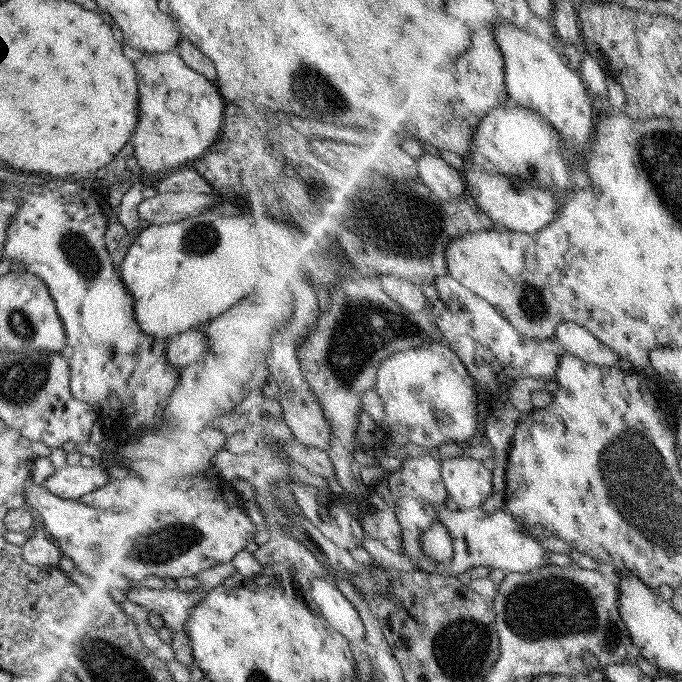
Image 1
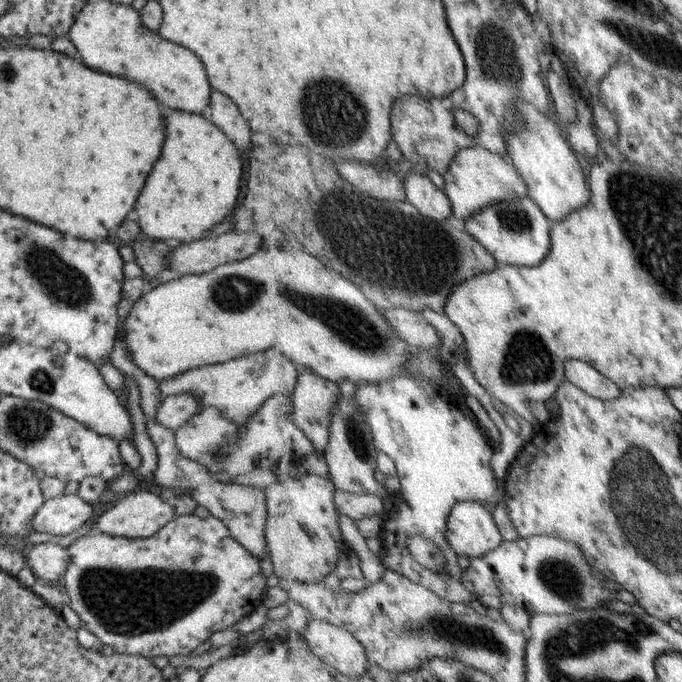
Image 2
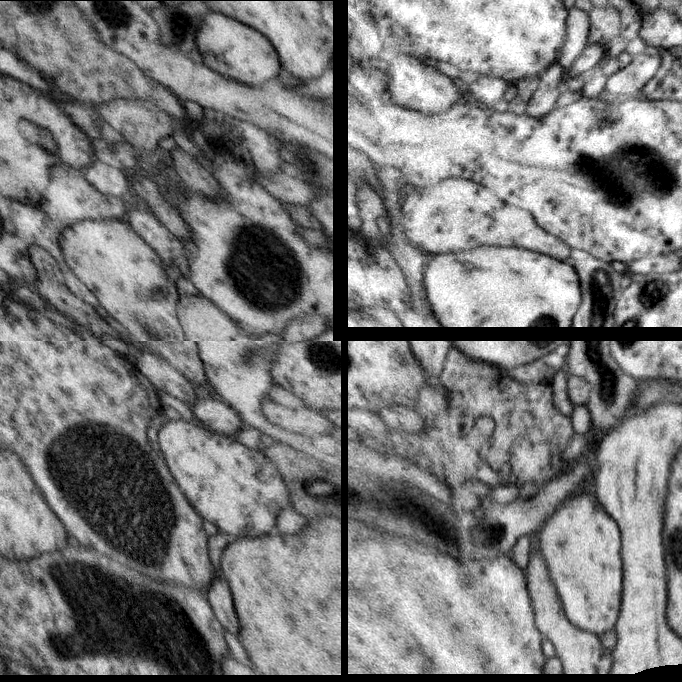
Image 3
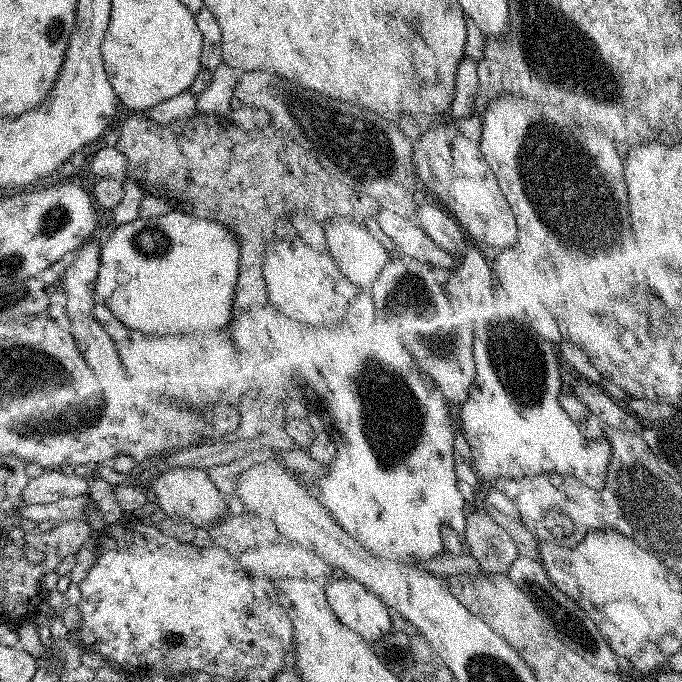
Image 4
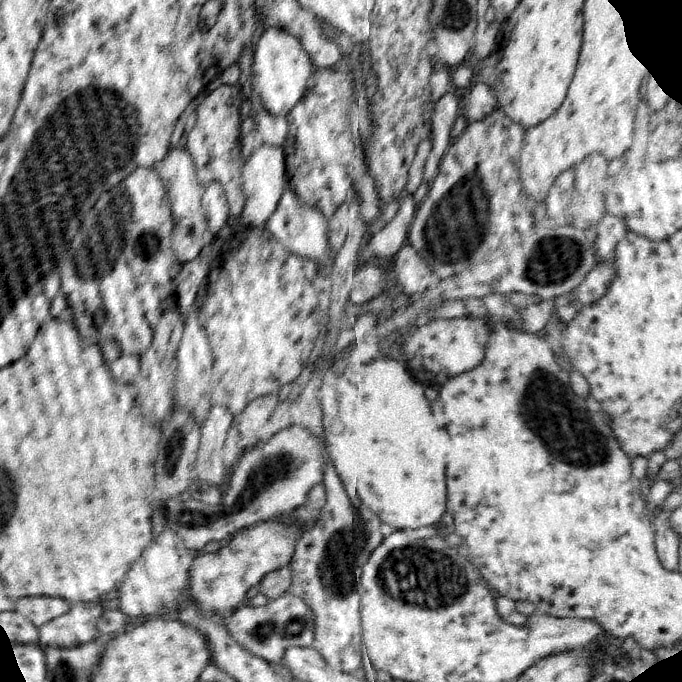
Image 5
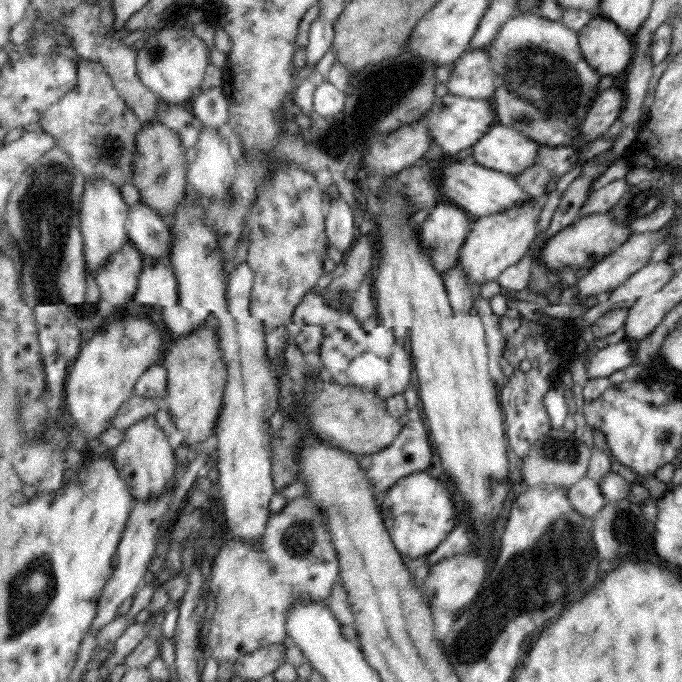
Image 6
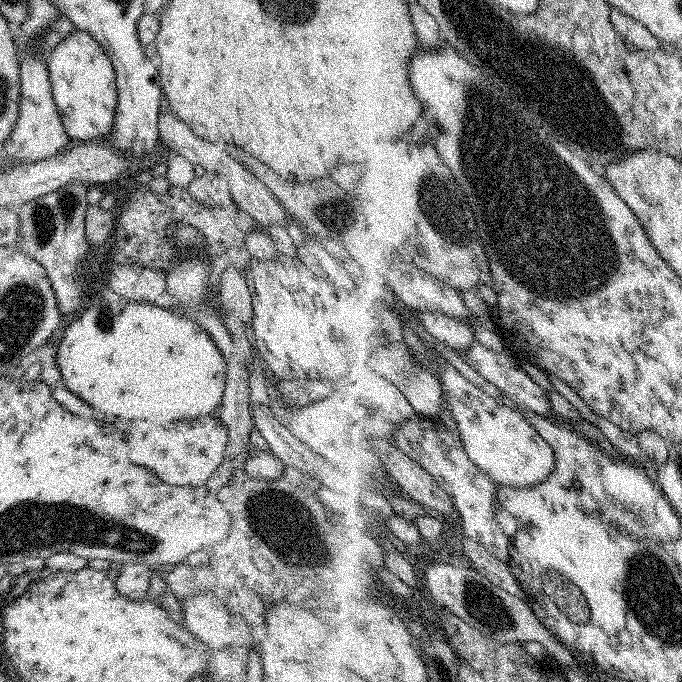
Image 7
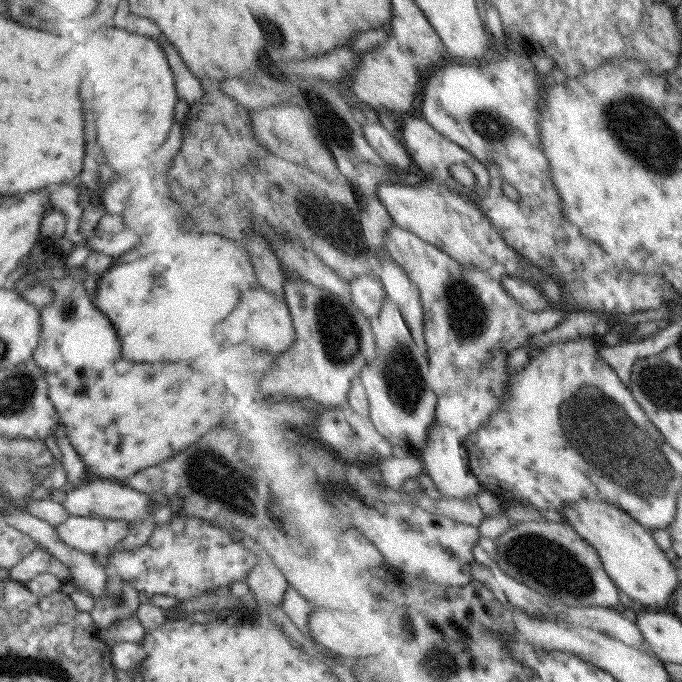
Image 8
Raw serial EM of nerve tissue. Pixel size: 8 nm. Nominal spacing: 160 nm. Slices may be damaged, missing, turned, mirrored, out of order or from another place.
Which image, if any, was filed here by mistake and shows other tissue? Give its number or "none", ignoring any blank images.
6

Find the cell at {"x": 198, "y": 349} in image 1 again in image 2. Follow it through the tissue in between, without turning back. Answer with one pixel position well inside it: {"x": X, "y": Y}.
{"x": 172, "y": 414}

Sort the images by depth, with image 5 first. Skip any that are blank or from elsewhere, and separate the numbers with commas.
5, 7, 3, 4, 8, 1, 2

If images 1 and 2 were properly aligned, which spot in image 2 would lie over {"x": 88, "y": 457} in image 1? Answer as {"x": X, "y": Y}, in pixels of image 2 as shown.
{"x": 106, "y": 490}

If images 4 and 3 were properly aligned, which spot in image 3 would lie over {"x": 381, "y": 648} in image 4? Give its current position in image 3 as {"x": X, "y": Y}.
{"x": 223, "y": 21}

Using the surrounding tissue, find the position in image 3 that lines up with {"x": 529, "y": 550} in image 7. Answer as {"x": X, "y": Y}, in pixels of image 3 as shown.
{"x": 73, "y": 167}

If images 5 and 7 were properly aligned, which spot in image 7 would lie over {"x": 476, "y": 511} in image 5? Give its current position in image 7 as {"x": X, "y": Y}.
{"x": 28, "y": 414}

